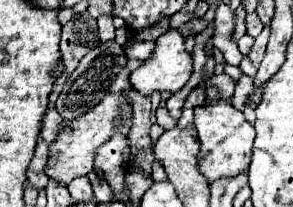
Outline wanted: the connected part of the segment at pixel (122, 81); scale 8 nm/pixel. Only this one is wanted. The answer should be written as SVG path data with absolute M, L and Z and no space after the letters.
M121 70L119 74L117 74L117 78L113 80L113 84L109 86L109 92L115 92L115 94L119 94L119 92L127 92L131 86L129 86L129 70Z

